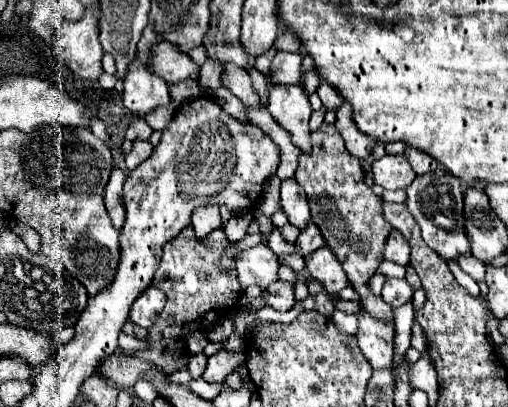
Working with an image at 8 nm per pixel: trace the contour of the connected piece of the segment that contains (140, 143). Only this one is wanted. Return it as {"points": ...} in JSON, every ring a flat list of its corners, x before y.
{"points":[[136,140,132,146,132,152,126,154,126,168,134,170,138,164,142,164,150,154,152,154,152,144,144,142,144,140]]}

